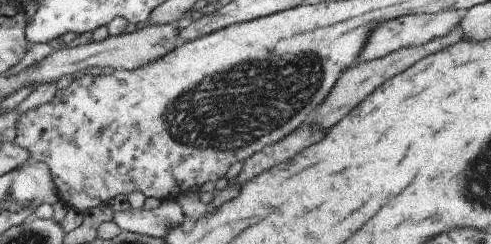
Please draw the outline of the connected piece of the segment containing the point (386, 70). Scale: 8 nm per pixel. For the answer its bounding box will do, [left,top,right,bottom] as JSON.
[311,26,462,129]

